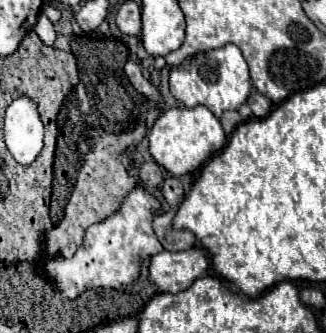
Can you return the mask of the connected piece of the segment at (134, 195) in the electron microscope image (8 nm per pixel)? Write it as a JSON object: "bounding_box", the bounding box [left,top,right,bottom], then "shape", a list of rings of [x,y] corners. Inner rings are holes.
{"bounding_box":[45,188,163,298],"shape":[[[135,188],[123,200],[121,208],[115,214],[87,228],[83,246],[77,250],[73,258],[55,258],[45,266],[47,278],[53,284],[53,288],[59,290],[65,298],[77,298],[81,292],[89,288],[123,288],[131,284],[139,276],[141,260],[163,250],[161,242],[155,242],[151,226],[151,220],[157,212],[159,202],[143,188]]]}

